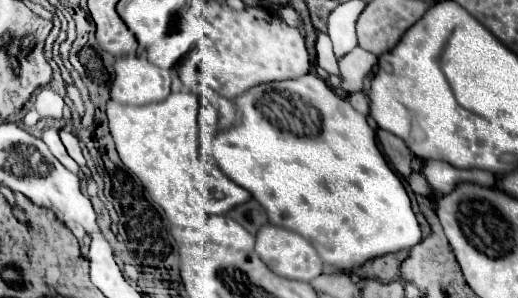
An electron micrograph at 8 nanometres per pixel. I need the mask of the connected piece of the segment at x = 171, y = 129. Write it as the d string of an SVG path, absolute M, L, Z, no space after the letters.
M170 93L166 101L150 105L122 105L110 101L106 115L122 163L138 179L144 179L152 201L162 209L172 211L186 203L208 215L224 215L252 197L246 189L232 183L216 165L216 171L212 171L212 167L200 161L198 97L194 93Z

